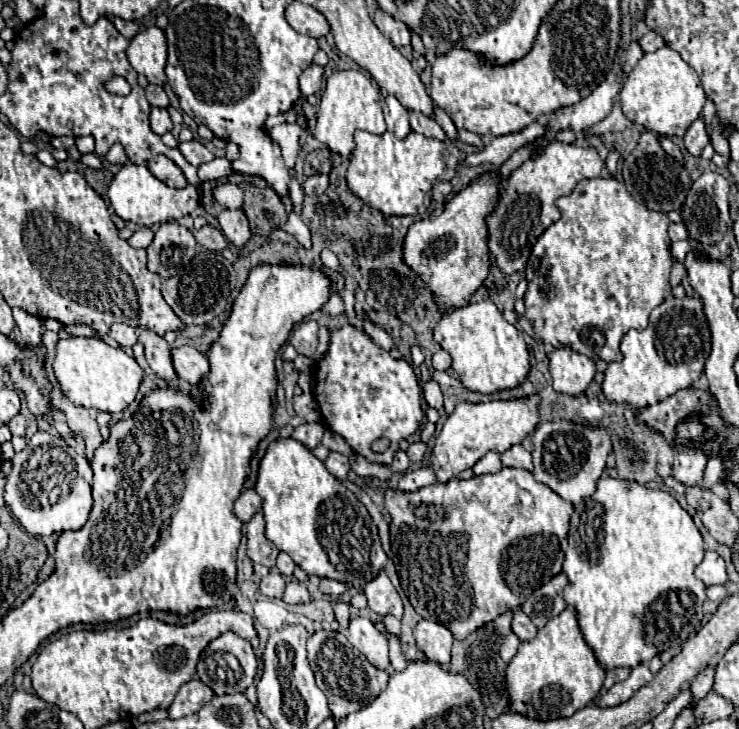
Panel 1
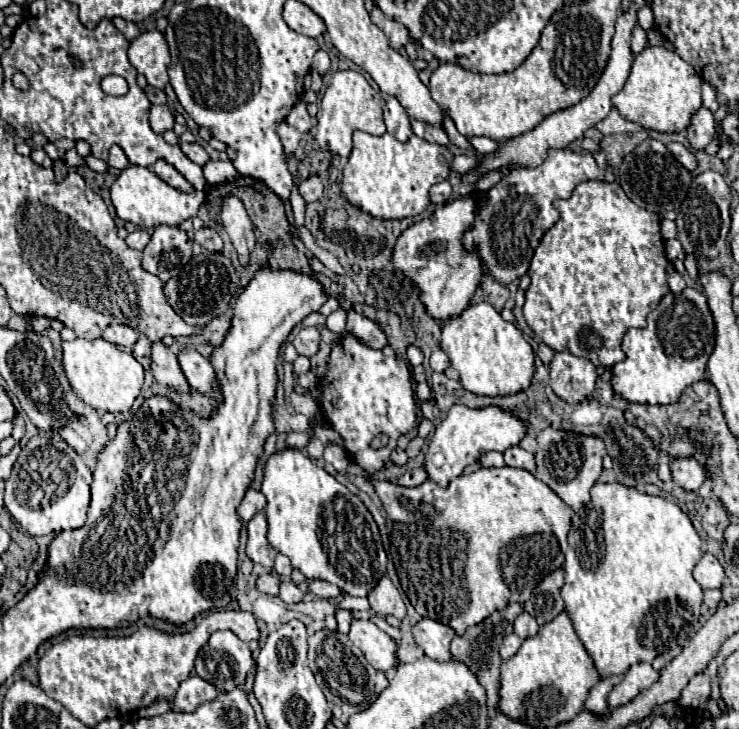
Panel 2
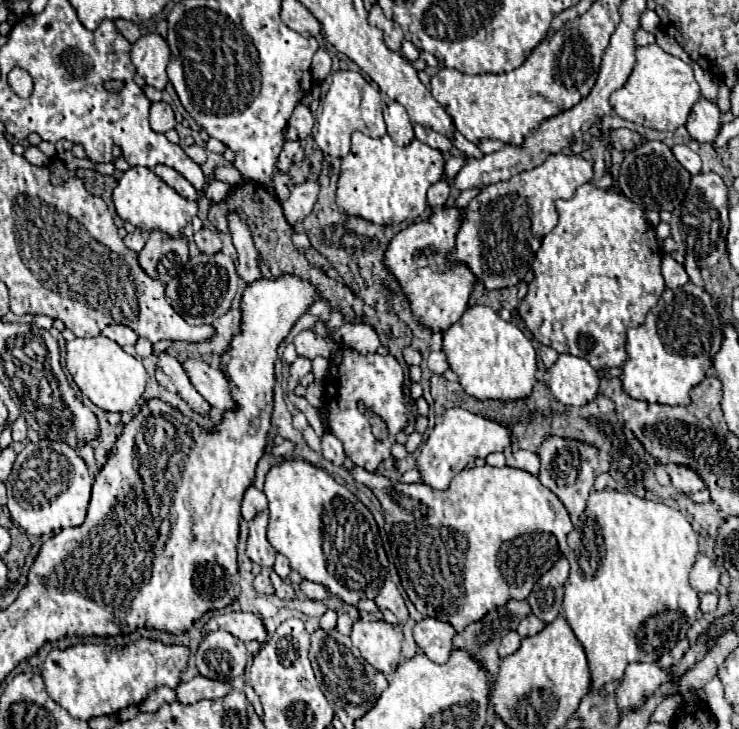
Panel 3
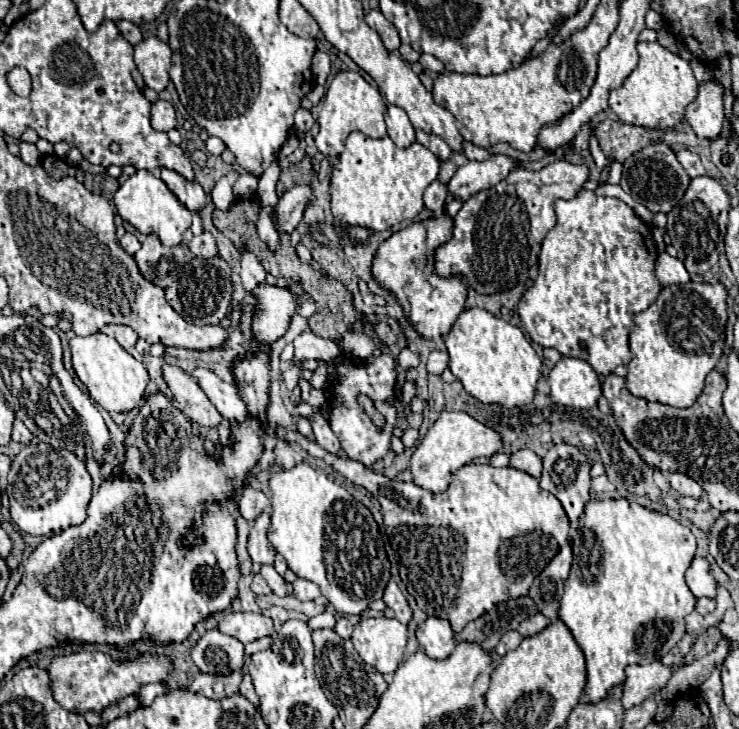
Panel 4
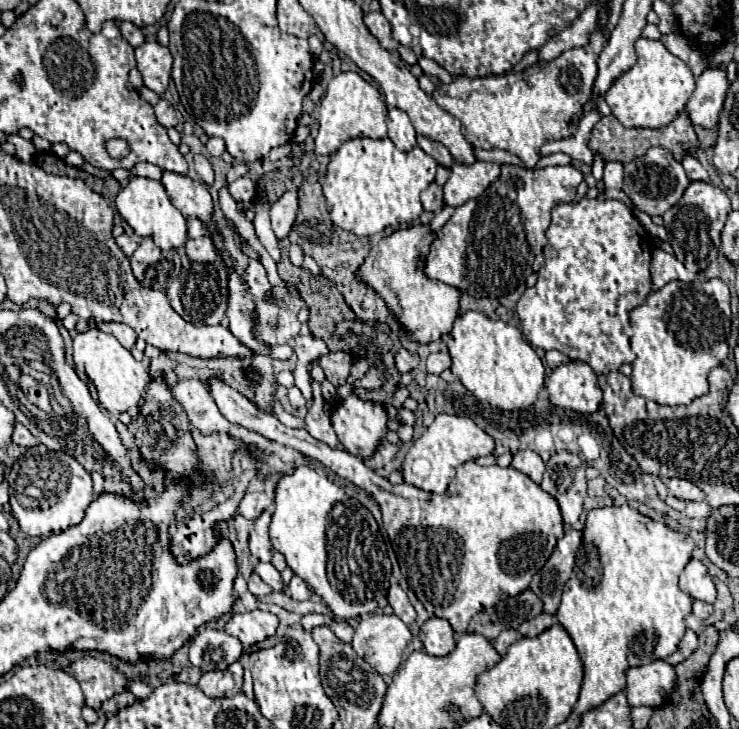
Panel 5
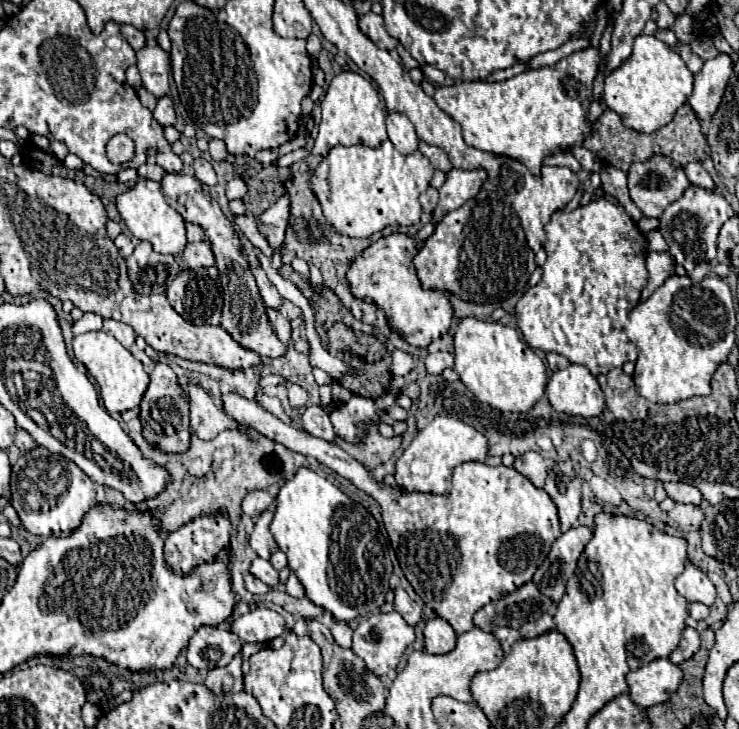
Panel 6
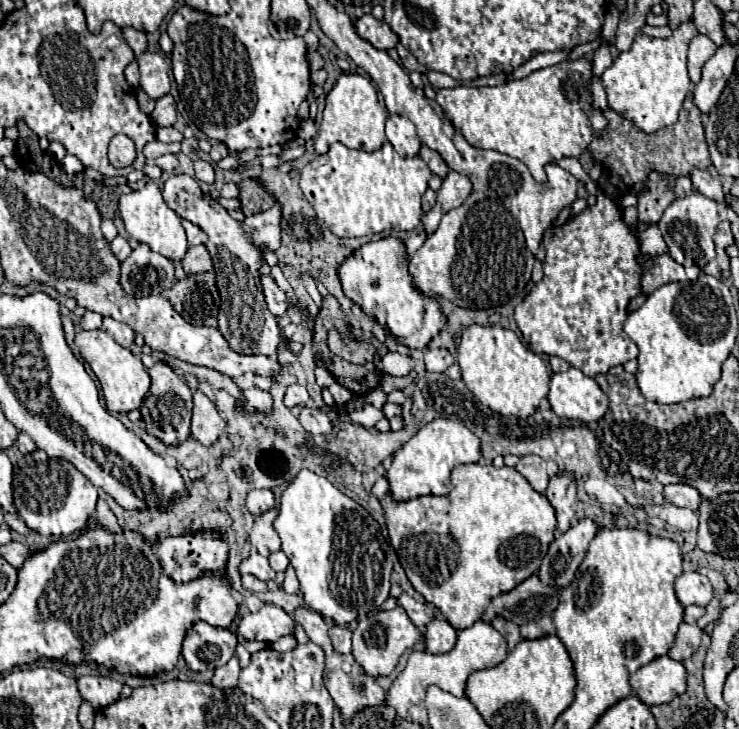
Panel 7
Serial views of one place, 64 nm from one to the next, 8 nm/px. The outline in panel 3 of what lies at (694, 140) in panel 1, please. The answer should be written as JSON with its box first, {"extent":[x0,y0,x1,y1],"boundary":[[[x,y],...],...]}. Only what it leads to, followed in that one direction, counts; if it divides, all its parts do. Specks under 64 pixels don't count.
{"extent":[686,98,720,144],"boundary":[[[700,98],[700,102],[692,108],[688,116],[688,124],[686,124],[688,134],[698,144],[710,144],[718,136],[718,128],[720,128],[718,120],[720,120],[718,106]]]}

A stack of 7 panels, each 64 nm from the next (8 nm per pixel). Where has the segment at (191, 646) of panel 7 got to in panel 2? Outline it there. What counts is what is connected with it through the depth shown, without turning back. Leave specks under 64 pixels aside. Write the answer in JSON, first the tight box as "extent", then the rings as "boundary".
{"extent":[196,630,254,692],"boundary":[[[230,630],[214,632],[196,658],[198,676],[214,684],[218,692],[242,686],[252,670],[254,660],[248,644]]]}

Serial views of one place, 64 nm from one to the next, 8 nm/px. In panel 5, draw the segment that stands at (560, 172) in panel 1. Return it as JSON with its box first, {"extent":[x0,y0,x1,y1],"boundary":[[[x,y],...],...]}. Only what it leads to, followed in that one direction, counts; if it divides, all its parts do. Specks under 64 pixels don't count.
{"extent":[426,164,584,298],"boundary":[[[504,164],[502,176],[482,196],[468,200],[436,234],[426,258],[426,276],[456,286],[474,298],[500,298],[532,274],[536,254],[546,244],[550,212],[558,202],[572,202],[584,174],[572,164],[526,170]]]}

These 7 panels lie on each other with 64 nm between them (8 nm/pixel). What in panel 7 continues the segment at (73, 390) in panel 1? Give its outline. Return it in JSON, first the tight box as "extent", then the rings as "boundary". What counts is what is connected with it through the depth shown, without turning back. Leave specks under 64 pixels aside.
{"extent":[74,330,150,414],"boundary":[[[104,330],[78,332],[74,338],[74,344],[78,346],[80,356],[94,370],[94,374],[102,386],[102,392],[106,396],[106,408],[110,414],[116,414],[116,412],[126,414],[130,410],[140,408],[140,404],[150,388],[150,376],[138,356],[134,356],[130,350],[116,344],[116,340],[112,340],[112,336],[108,336]]]}

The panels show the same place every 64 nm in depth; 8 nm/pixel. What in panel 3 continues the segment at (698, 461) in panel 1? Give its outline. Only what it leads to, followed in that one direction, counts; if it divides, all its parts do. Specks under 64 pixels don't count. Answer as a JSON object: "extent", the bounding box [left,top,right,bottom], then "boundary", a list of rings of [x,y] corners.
{"extent":[666,464,704,494],"boundary":[[[668,464],[666,466],[670,478],[672,478],[672,484],[684,492],[684,494],[692,494],[692,492],[698,492],[704,488],[704,480],[700,480],[700,476],[696,474],[696,470],[688,468],[688,466],[682,466],[682,464]]]}

